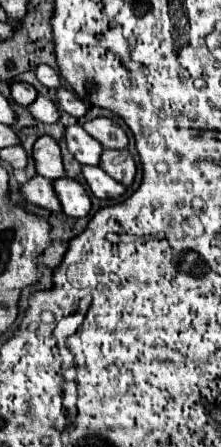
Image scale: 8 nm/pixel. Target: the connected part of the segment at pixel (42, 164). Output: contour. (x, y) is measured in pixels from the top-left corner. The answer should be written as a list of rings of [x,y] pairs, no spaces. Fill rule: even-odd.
[[[43,135],[43,137],[39,137],[35,141],[35,145],[33,145],[33,161],[35,161],[37,173],[47,177],[47,179],[59,179],[59,177],[65,175],[59,145],[49,135]]]

